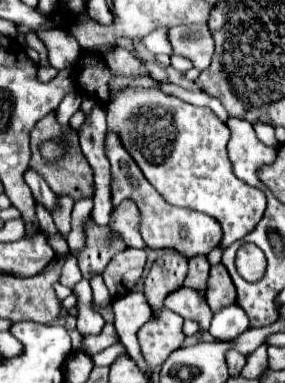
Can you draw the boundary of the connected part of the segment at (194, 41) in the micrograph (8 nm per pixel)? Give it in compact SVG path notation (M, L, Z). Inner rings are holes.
M183 24L167 32L173 54L189 58L197 70L205 70L213 56L213 38L207 24Z

